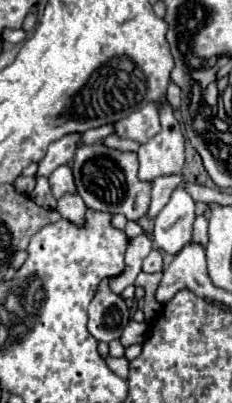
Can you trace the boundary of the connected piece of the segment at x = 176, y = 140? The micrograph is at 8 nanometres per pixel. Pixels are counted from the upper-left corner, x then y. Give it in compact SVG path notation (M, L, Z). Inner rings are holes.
M169 106L161 108L161 130L149 142L141 144L139 178L155 180L163 174L179 174L185 164L185 136Z

